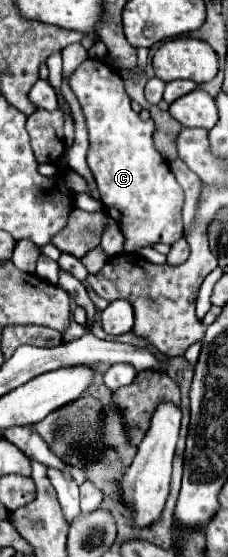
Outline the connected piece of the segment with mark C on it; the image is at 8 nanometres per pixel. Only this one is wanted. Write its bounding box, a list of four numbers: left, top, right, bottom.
[68,59,184,253]

